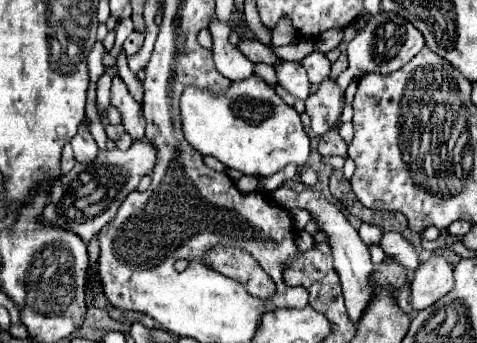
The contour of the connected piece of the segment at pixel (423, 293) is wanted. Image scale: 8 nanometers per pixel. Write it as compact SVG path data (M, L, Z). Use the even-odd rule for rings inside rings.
M442 256L422 262L410 280L410 306L420 312L446 296L454 286L452 266Z

